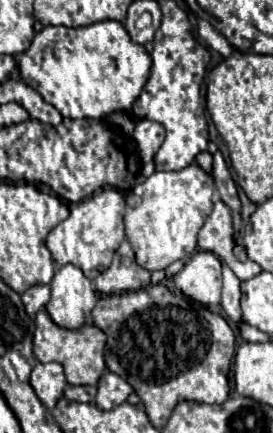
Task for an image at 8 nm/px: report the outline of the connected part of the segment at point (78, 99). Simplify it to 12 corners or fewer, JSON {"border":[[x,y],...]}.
{"border":[[120,21],[44,27],[20,77],[68,119],[138,101],[152,57]]}

